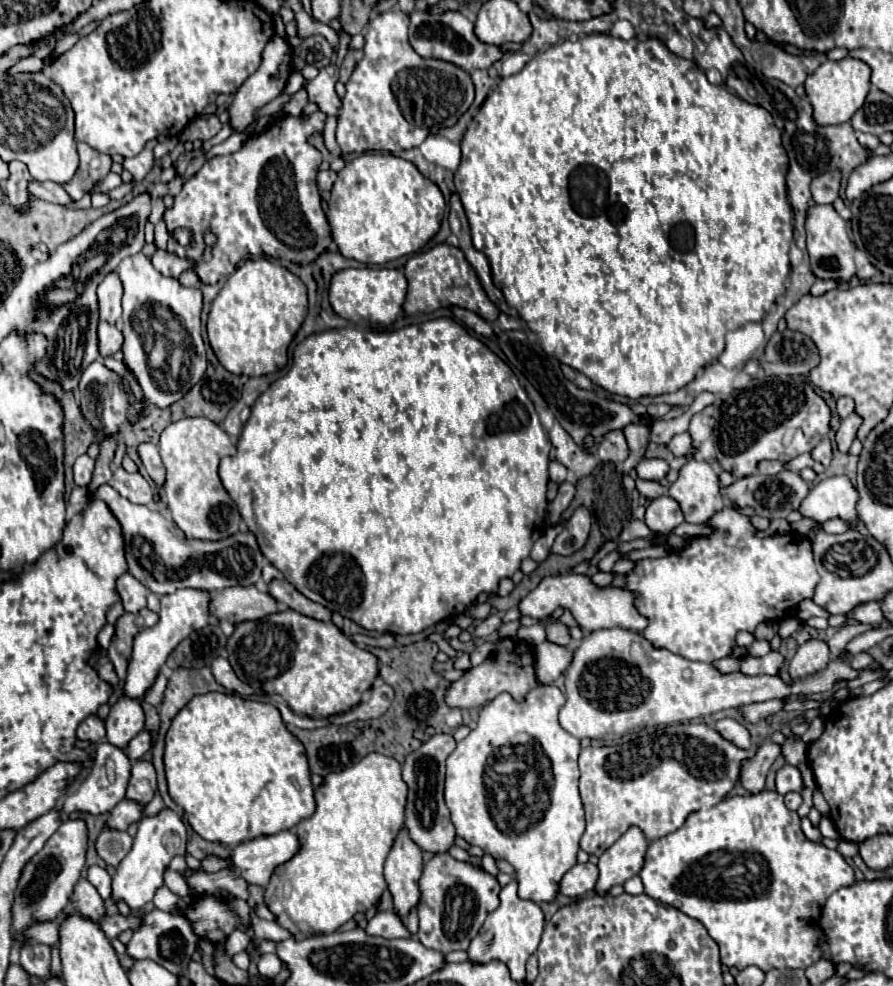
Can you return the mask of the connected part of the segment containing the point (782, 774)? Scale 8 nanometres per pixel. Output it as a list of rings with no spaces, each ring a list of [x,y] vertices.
[[[782,766],[778,772],[776,772],[776,792],[778,794],[788,794],[788,792],[800,792],[802,790],[802,778],[800,778],[800,772],[796,766]]]

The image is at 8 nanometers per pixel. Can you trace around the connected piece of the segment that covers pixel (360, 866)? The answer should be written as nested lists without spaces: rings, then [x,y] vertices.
[[[372,752],[356,766],[328,774],[324,784],[316,788],[316,812],[298,824],[298,838],[302,850],[286,864],[274,870],[270,884],[266,886],[266,906],[278,916],[278,924],[300,936],[300,922],[308,922],[316,934],[336,932],[354,914],[370,910],[380,894],[386,890],[382,876],[384,860],[396,834],[404,828],[408,786],[402,780],[402,766],[394,758]]]

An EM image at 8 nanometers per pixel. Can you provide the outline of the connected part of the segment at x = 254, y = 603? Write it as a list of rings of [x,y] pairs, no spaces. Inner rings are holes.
[[[234,586],[228,590],[212,592],[208,608],[210,616],[214,616],[218,622],[228,620],[230,624],[240,624],[274,614],[278,604],[256,586]]]

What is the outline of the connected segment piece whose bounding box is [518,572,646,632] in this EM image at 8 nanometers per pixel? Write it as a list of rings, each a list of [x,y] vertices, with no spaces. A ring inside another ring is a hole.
[[[560,574],[560,576],[548,576],[544,578],[520,604],[522,616],[532,618],[544,618],[552,614],[558,606],[570,610],[576,618],[576,622],[582,626],[584,632],[594,632],[600,628],[626,628],[640,632],[646,626],[646,618],[640,616],[632,604],[634,592],[628,592],[624,588],[596,588],[586,576],[578,574]]]

